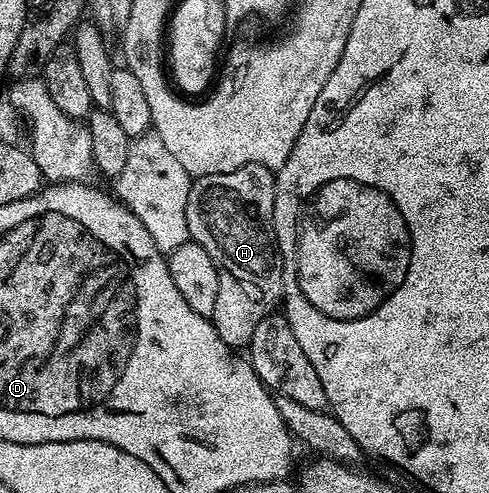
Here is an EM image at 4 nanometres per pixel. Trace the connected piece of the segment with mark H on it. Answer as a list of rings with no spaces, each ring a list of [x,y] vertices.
[[[243,165],[232,173],[219,173],[218,175],[202,175],[195,178],[190,187],[190,199],[186,199],[186,223],[188,224],[188,236],[197,241],[202,247],[206,247],[206,255],[214,259],[214,267],[218,267],[218,300],[214,302],[214,311],[210,318],[212,326],[218,331],[222,343],[226,343],[233,351],[243,350],[252,342],[254,327],[266,319],[266,315],[273,312],[281,304],[284,295],[284,261],[280,257],[280,248],[276,246],[276,232],[272,226],[274,219],[274,195],[276,194],[276,174],[273,170],[261,165]]]

